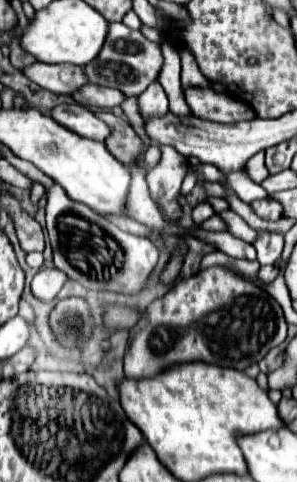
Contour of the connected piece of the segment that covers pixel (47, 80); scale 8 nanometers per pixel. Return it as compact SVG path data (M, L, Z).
M33 64L23 70L23 74L39 84L45 90L51 90L55 94L71 96L73 92L81 90L85 84L89 84L89 78L85 74L83 66L73 64Z

